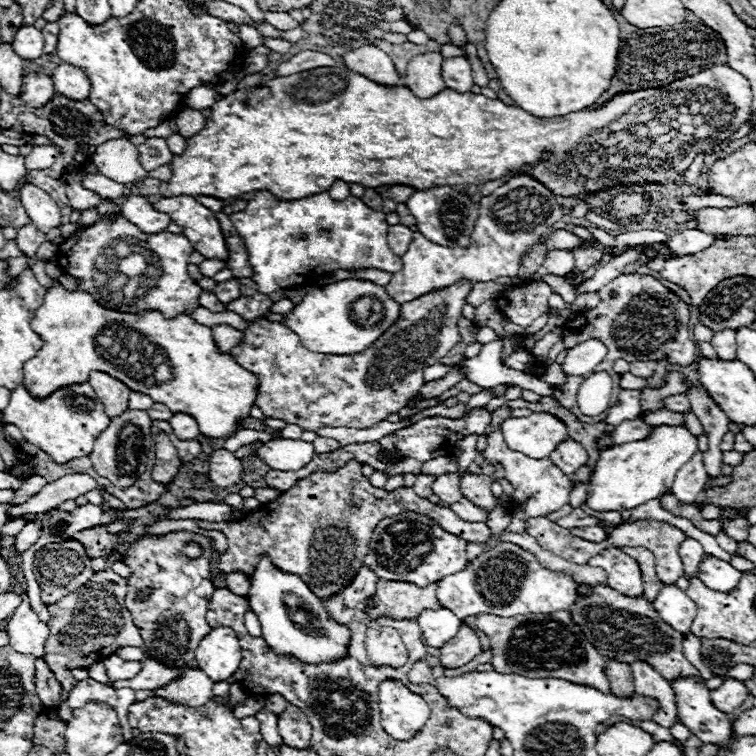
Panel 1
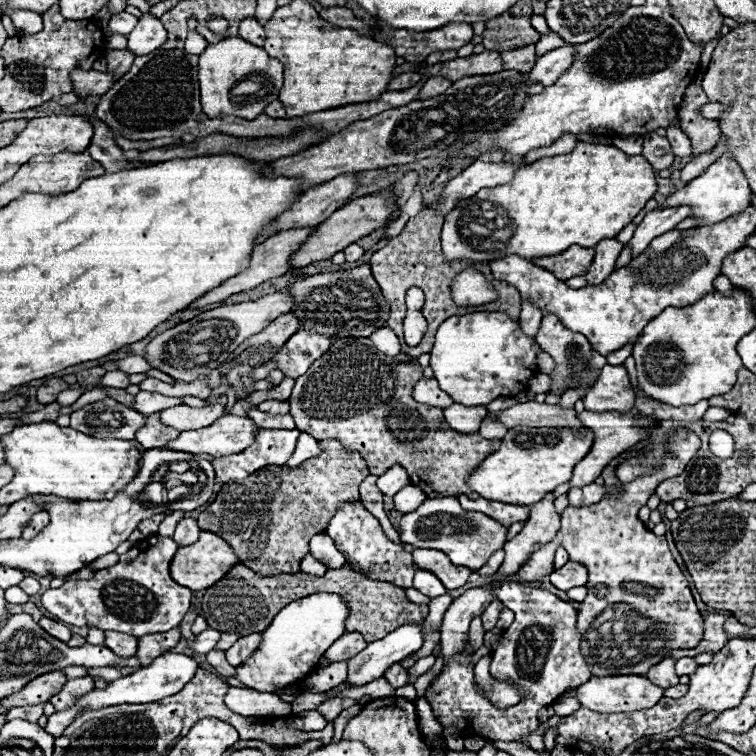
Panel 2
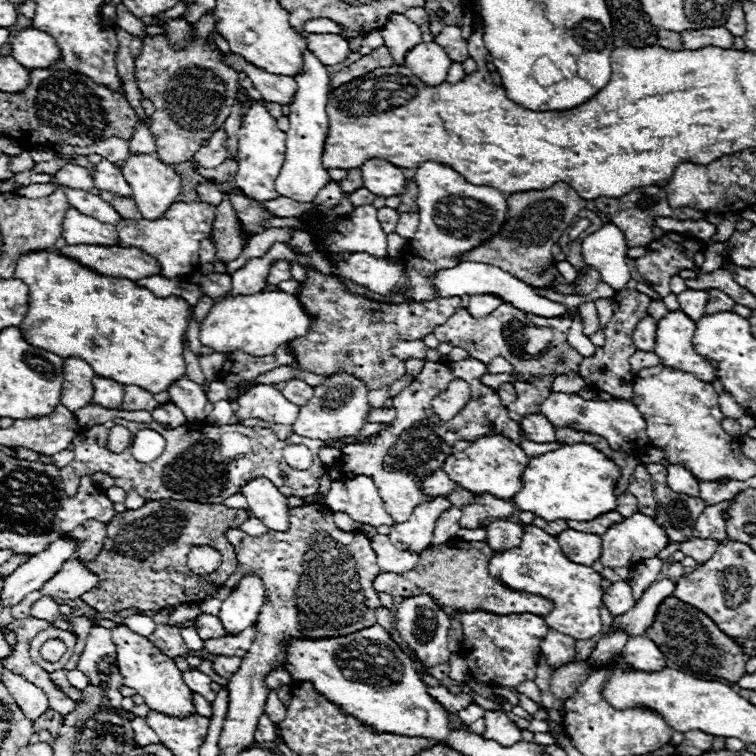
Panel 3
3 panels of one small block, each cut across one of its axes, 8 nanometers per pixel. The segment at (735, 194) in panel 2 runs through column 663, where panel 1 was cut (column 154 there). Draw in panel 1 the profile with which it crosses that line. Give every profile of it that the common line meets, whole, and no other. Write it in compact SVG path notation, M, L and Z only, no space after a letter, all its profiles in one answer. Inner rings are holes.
M194 196L160 198L152 206L158 212L166 212L174 224L182 226L194 250L200 252L204 258L228 262L228 246L220 222L216 220L214 212L202 206Z

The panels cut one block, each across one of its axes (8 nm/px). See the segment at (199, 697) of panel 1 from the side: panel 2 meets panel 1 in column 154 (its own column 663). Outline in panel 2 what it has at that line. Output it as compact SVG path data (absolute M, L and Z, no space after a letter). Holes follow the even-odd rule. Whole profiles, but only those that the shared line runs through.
M620 674L620 676L592 676L590 682L582 684L576 688L578 694L576 698L584 708L604 712L604 714L614 714L614 712L634 712L634 710L644 710L654 706L662 696L664 690L660 686L654 686L646 676L636 676L636 674Z

